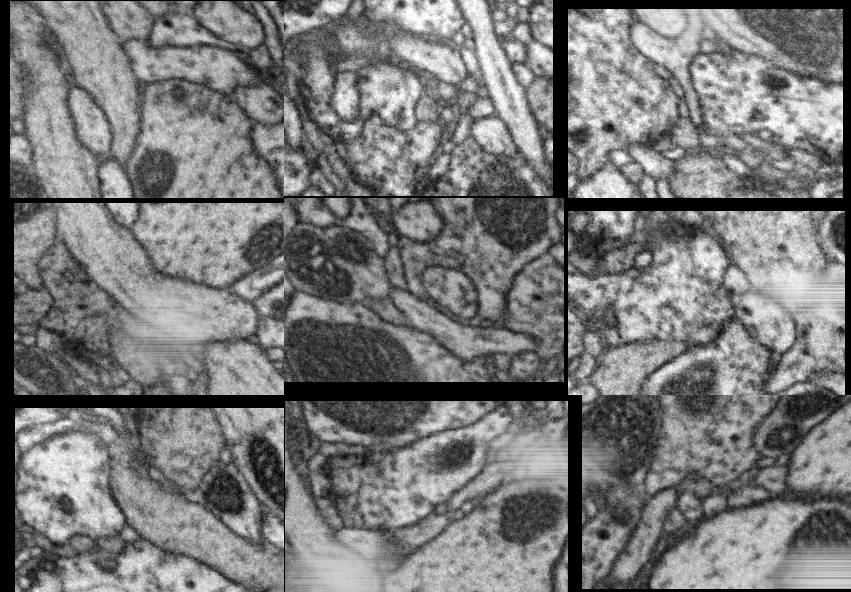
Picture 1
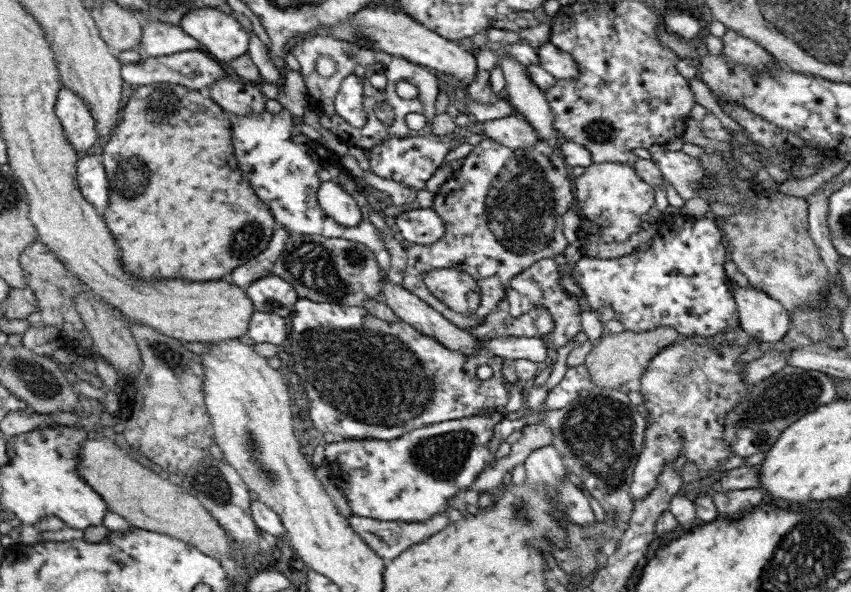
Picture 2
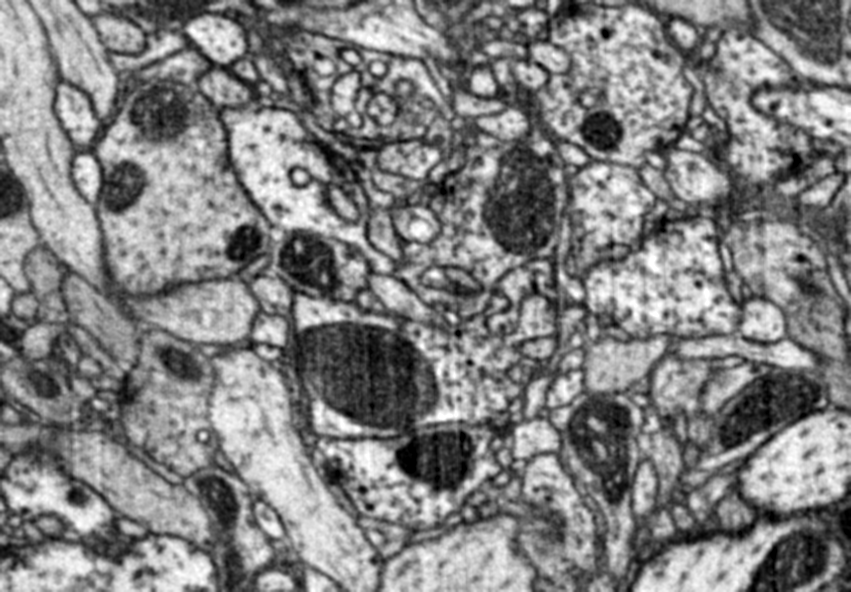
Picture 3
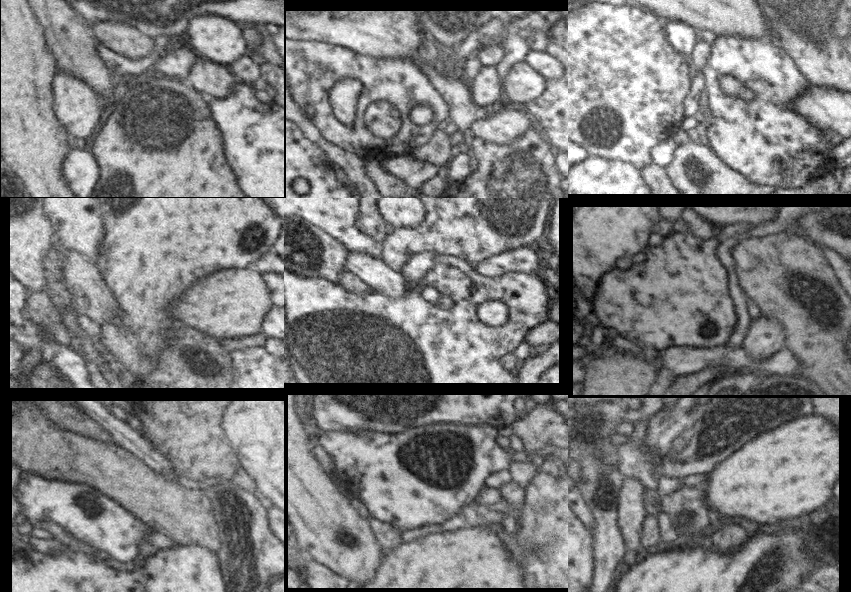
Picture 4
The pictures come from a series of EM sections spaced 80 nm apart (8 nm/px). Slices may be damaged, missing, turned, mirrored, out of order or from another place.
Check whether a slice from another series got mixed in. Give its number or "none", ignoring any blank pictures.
none

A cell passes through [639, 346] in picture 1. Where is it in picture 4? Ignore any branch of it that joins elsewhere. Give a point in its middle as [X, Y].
[612, 381]

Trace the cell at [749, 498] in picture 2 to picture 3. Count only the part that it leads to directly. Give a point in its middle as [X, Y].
[735, 516]

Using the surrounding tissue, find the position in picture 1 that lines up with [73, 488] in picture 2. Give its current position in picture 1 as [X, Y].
[95, 503]

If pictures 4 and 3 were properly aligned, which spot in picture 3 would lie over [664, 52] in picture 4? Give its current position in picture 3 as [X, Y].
[665, 56]

